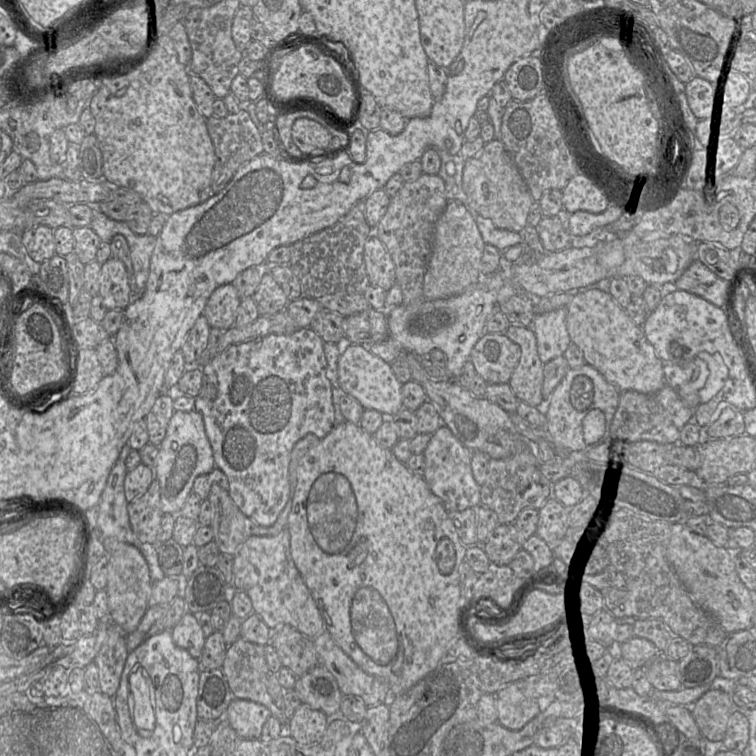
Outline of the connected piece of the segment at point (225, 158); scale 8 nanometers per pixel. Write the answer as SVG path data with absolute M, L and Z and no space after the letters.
M245 109L236 114L228 114L223 118L211 116L207 119L207 129L213 142L216 156L212 173L212 191L216 194L226 187L243 164L264 153L264 148L261 134Z

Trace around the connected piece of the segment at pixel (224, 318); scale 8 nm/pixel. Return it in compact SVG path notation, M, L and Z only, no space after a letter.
M233 283L223 284L214 289L203 310L210 327L221 330L233 327L241 299Z

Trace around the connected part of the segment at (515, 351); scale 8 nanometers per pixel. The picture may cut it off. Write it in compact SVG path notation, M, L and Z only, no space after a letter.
M485 333L474 345L470 361L487 384L509 384L521 348L503 333Z

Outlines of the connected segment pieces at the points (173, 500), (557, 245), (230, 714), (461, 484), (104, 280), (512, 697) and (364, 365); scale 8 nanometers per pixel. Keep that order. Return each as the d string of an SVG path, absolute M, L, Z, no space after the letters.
M196 410L174 411L166 434L158 446L154 464L154 479L159 482L163 514L180 514L186 499L193 492L196 477L211 472L215 467L213 450L205 432L202 414Z
M562 208L554 216L543 217L536 226L547 253L561 251L574 243L574 238L570 234L569 217L570 213Z
M234 698L224 717L241 738L259 739L263 725L270 715L270 710L260 703Z
M439 427L431 435L423 455L425 458L424 480L449 513L481 505L480 486L476 483L471 468L472 451L463 446L448 427Z
M116 257L102 264L98 293L109 309L123 310L132 301L132 290L125 264Z
M510 682L495 693L497 721L510 730L520 730L540 712L536 698L527 698Z
M350 344L338 360L338 382L342 393L353 396L364 409L379 411L384 420L403 407L402 385L392 371L391 364L372 354L369 348Z

